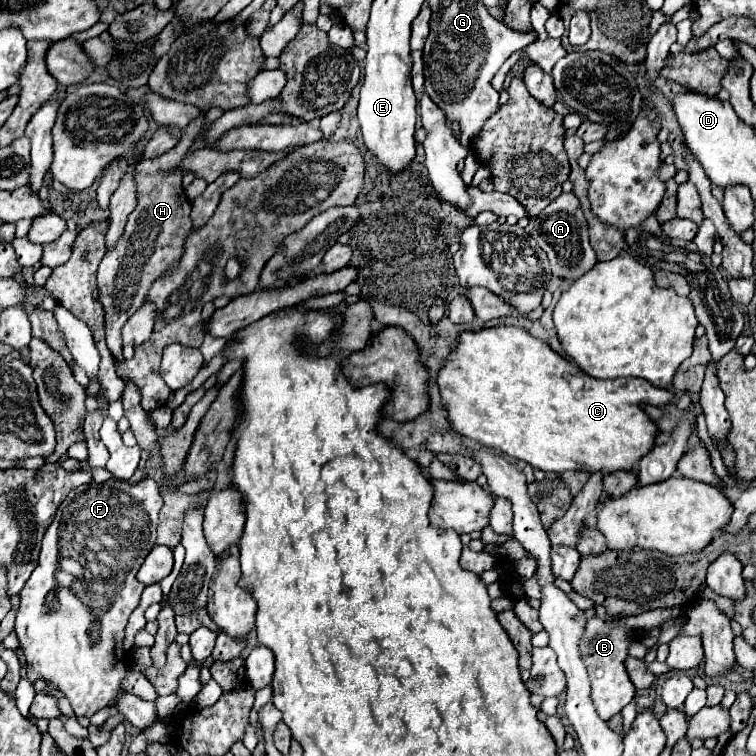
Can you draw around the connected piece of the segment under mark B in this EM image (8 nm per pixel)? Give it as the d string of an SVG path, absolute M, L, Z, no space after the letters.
M592 617L586 621L586 629L582 633L582 641L580 641L580 651L582 651L582 661L588 669L588 677L590 677L590 687L592 687L592 701L596 707L596 713L606 721L612 715L620 713L624 705L628 705L634 695L636 695L636 687L632 685L624 661L628 657L628 647L630 643L636 639L634 631L628 627L622 627L620 621L624 617L612 617L612 619L600 619L600 617Z

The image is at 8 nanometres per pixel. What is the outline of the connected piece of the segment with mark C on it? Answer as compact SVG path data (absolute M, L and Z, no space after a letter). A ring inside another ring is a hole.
M496 325L480 331L462 331L456 347L438 371L436 383L452 429L480 445L506 453L512 459L526 461L546 473L564 473L570 469L588 469L590 473L634 469L640 457L654 447L656 435L654 421L650 421L640 405L650 403L662 407L668 405L674 395L634 377L600 380L572 375L578 375L578 369L550 349L542 339L532 337L522 327L510 327L510 333L498 333Z

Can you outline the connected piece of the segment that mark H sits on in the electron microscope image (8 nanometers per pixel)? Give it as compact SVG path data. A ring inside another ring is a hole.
M204 117L192 121L182 139L174 149L162 157L144 159L136 165L136 183L138 183L138 207L130 213L122 237L116 241L114 249L108 249L98 267L98 291L100 301L106 311L106 343L112 351L116 363L124 361L122 355L122 337L120 329L128 317L146 301L150 285L166 275L170 269L178 267L184 253L184 241L192 231L190 221L190 201L182 187L180 161L184 159L190 143L200 131Z

